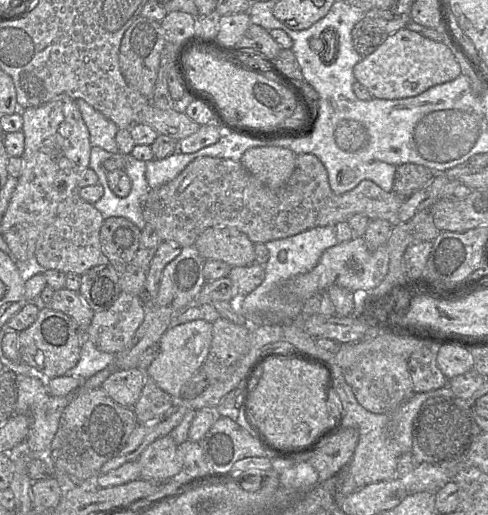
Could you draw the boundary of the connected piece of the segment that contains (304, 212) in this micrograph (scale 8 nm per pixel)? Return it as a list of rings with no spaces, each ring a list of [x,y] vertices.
[[[313,154],[297,155],[293,174],[285,185],[275,190],[261,184],[240,161],[202,157],[189,163],[170,182],[150,190],[141,212],[162,241],[181,248],[193,246],[197,237],[211,227],[235,228],[253,244],[265,244],[315,227],[335,226],[355,214],[394,222],[404,199],[393,191],[385,192],[370,180],[363,180],[351,191],[337,195],[329,186],[324,165]]]

